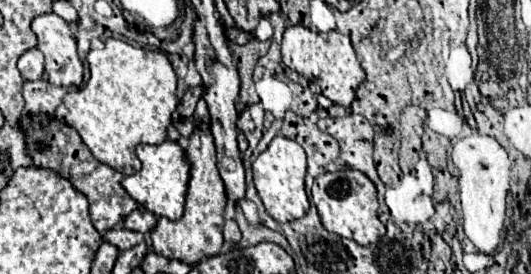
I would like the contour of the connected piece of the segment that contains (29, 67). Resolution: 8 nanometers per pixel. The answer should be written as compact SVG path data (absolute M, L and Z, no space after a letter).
M28 49L20 59L18 59L18 69L20 75L28 81L40 79L44 73L44 57L38 49Z

